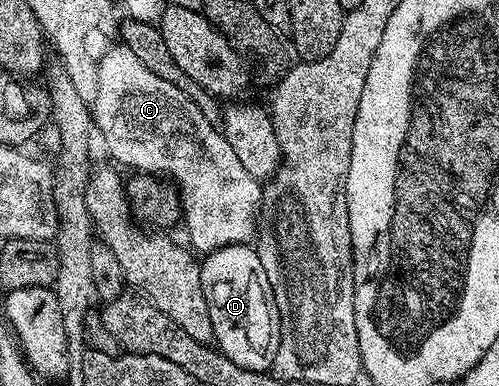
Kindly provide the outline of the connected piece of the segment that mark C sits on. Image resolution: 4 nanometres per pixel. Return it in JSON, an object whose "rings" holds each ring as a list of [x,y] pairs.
{"rings":[[[112,46],[101,58],[101,62],[99,63],[99,93],[96,94],[93,101],[93,117],[94,127],[97,129],[98,135],[103,135],[104,146],[111,151],[113,159],[120,160],[120,162],[115,162],[122,165],[124,169],[126,169],[125,167],[133,168],[131,170],[134,170],[136,173],[146,173],[148,176],[169,178],[170,183],[174,185],[179,193],[182,204],[181,220],[184,225],[187,223],[187,236],[191,239],[192,244],[190,244],[190,247],[196,253],[206,254],[216,252],[218,248],[224,248],[230,244],[251,244],[256,239],[257,217],[263,202],[260,181],[251,176],[249,170],[245,170],[245,166],[241,166],[241,161],[237,158],[237,154],[233,154],[233,146],[229,146],[229,142],[223,136],[222,131],[213,127],[205,118],[205,114],[201,114],[201,110],[197,110],[197,102],[193,102],[193,98],[189,98],[181,90],[177,90],[177,86],[165,82],[165,78],[157,78],[157,74],[153,74],[153,70],[149,70],[145,66],[145,62],[141,62],[141,58],[137,58],[137,54],[133,54],[133,50],[129,50],[126,46]]]}

